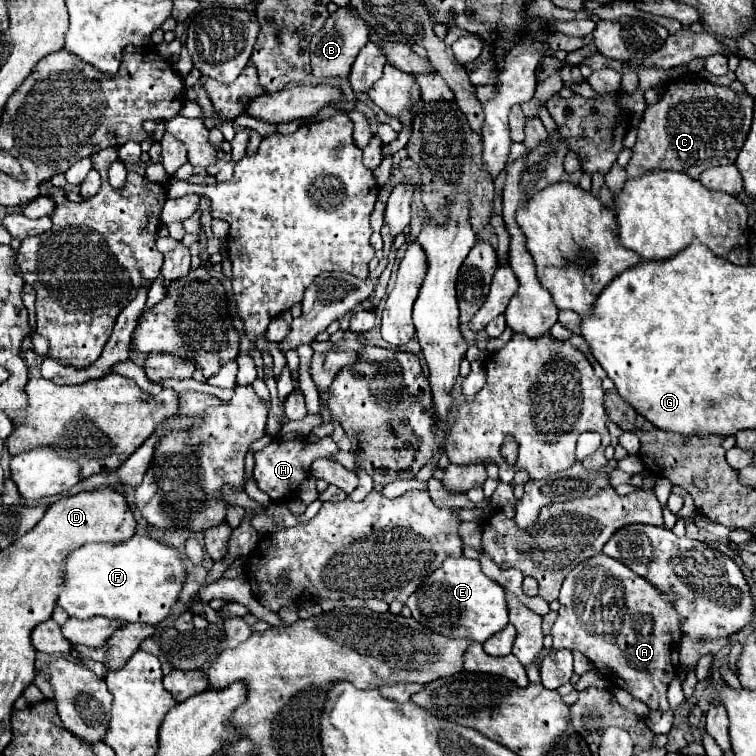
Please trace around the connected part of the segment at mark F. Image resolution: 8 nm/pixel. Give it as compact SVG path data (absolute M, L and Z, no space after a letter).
M135 535L123 543L89 543L73 551L67 559L67 577L63 583L63 591L59 595L57 605L61 605L69 617L89 619L89 617L107 617L107 619L121 619L121 621L141 621L157 627L169 613L171 607L177 603L181 587L185 583L185 565L183 555L175 547L167 547L161 541L155 541L147 535Z

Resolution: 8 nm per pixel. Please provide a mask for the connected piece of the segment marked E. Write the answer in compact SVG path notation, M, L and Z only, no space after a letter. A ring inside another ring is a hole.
M449 557L435 569L421 587L409 597L407 607L413 617L435 633L447 637L467 637L477 643L487 641L509 623L509 607L501 585L491 581L479 567L479 561L467 557Z

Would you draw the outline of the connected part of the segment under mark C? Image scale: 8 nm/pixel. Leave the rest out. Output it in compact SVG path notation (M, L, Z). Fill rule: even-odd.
M683 77L671 83L659 103L643 113L627 175L641 177L647 171L671 169L699 179L709 167L735 163L751 129L753 103L755 99L747 93L733 93L729 87L717 87L699 77Z

